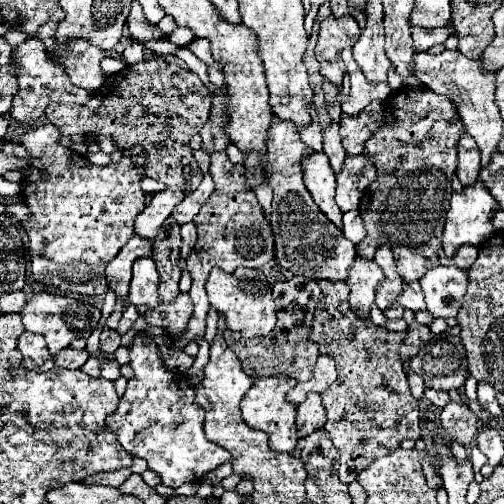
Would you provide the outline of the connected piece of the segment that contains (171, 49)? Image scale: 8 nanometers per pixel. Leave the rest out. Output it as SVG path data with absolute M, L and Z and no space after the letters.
M163 40L160 42L148 42L143 45L146 48L152 50L157 55L174 54L179 49L179 46L173 44L169 40Z

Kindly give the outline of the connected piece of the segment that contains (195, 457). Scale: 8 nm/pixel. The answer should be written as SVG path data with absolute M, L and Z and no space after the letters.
M138 332L136 340L130 348L128 364L134 370L134 376L128 380L128 388L126 388L126 394L120 398L118 410L106 418L106 426L118 436L118 442L122 444L122 448L128 454L144 458L148 462L148 468L160 474L162 484L170 486L174 490L186 482L200 480L216 466L230 460L230 454L224 448L206 440L204 430L202 430L202 420L204 420L206 412L204 412L204 408L200 408L196 404L194 388L188 384L188 378L184 374L174 372L164 364L164 358L162 358L156 342L150 340L148 332Z

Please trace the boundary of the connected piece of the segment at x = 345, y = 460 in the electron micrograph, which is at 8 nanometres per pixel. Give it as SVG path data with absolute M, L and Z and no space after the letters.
M318 282L324 298L320 300L312 326L312 340L320 344L320 352L330 354L336 360L338 380L322 394L322 402L328 414L324 430L330 434L336 450L340 452L340 480L344 484L354 482L356 474L364 470L374 460L392 454L402 440L418 440L420 438L420 418L418 418L418 402L410 394L410 386L406 382L406 374L402 370L402 360L398 356L398 348L406 336L406 332L388 332L372 322L364 324L348 306L348 286L340 282L328 284Z

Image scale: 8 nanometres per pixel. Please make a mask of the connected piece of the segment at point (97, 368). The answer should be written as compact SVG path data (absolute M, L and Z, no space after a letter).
M103 352L100 357L90 356L90 358L86 360L86 364L82 366L82 370L84 370L90 377L99 378L101 376L102 362L106 359L116 360L114 354Z

